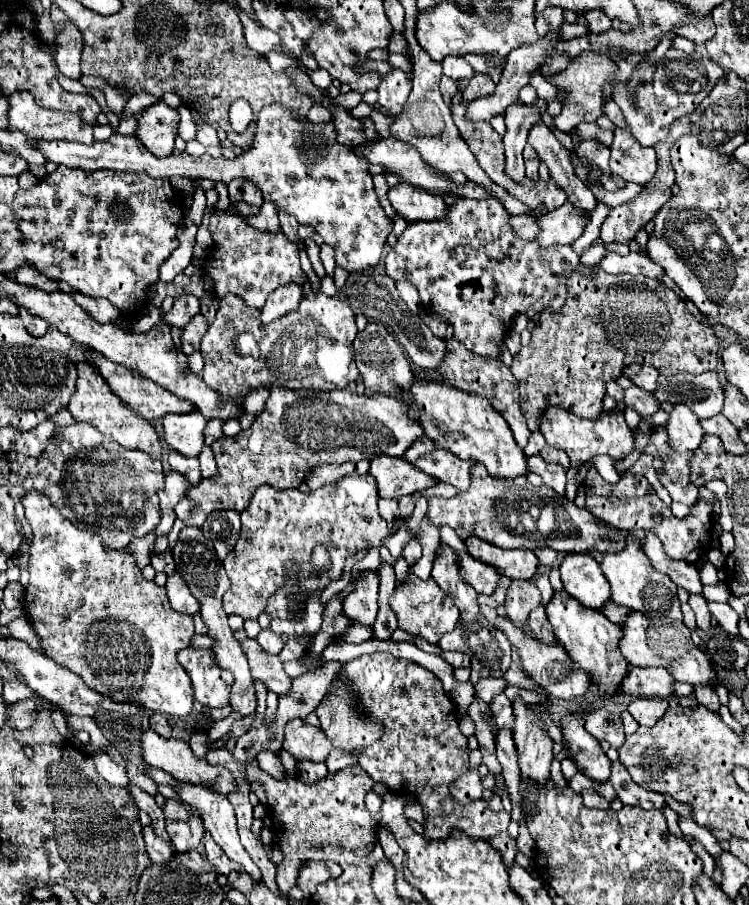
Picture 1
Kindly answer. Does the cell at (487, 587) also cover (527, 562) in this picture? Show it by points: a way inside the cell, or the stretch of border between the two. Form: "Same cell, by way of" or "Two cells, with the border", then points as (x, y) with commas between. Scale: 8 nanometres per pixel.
Two cells, with the border (468, 553), (475, 559), (480, 559), (483, 563), (489, 564), (491, 567), (497, 569), (497, 573), (503, 577)

